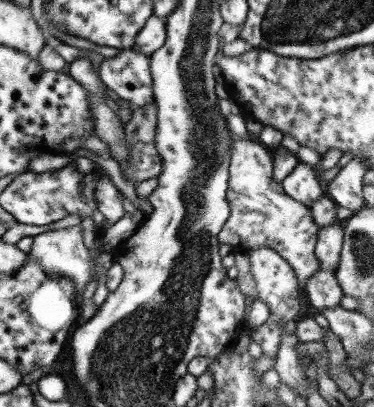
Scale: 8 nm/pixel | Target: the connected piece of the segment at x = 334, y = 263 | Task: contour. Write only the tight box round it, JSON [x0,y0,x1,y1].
[315,222,344,270]

